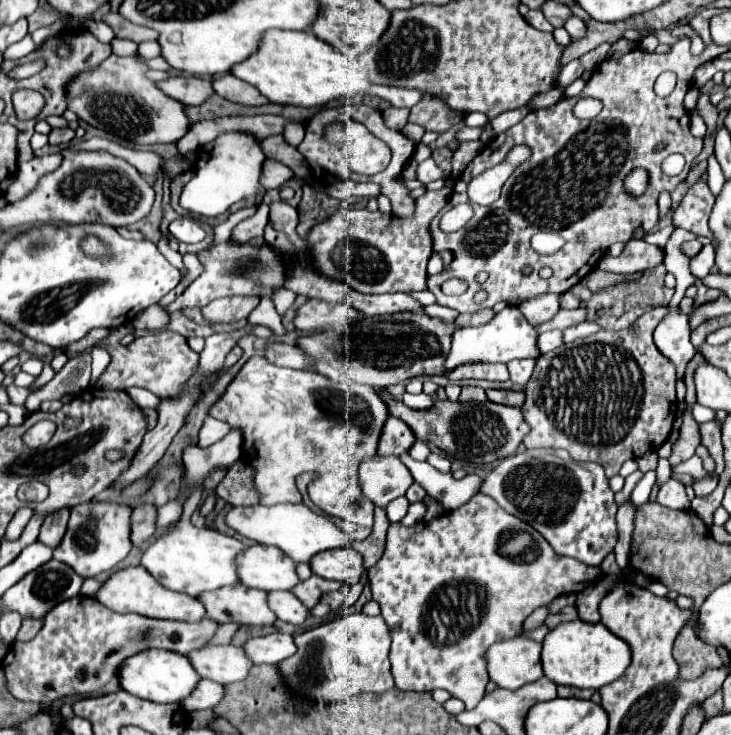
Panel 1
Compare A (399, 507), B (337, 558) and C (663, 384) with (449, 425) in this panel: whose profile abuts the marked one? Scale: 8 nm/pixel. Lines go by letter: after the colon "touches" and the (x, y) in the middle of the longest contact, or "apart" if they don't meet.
A: apart
B: apart
C: touches (528, 426)

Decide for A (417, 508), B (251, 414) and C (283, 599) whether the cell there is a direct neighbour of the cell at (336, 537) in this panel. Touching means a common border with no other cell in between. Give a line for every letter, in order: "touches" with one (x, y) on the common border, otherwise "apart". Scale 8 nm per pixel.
A: apart
B: touches (278, 503)
C: apart

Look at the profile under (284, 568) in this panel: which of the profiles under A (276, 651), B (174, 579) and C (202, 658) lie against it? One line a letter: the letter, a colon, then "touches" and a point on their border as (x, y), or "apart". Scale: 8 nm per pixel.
A: apart
B: touches (236, 563)
C: apart

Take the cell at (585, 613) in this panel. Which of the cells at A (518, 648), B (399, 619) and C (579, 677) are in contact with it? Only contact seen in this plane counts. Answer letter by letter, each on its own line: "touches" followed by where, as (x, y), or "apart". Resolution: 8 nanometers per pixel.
A: apart
B: touches (589, 584)
C: touches (588, 622)

